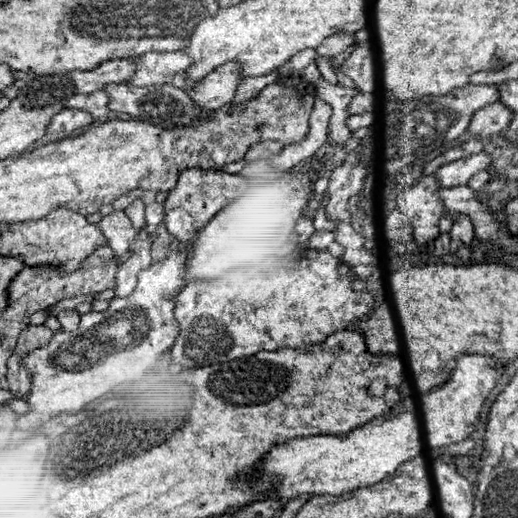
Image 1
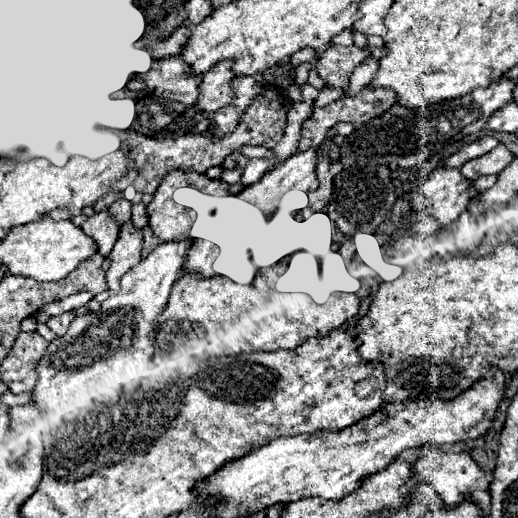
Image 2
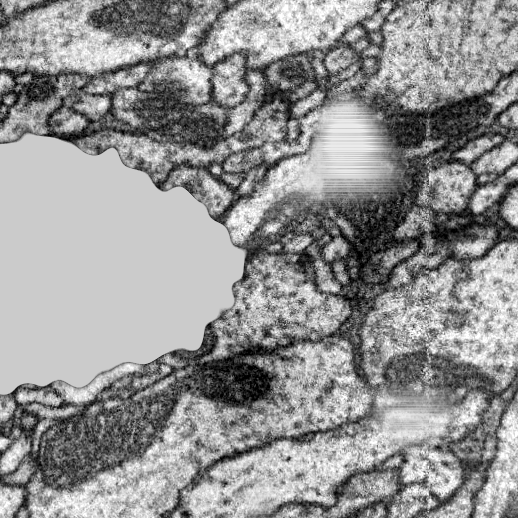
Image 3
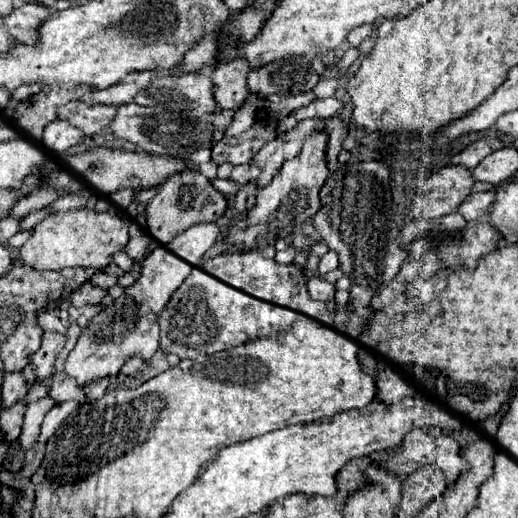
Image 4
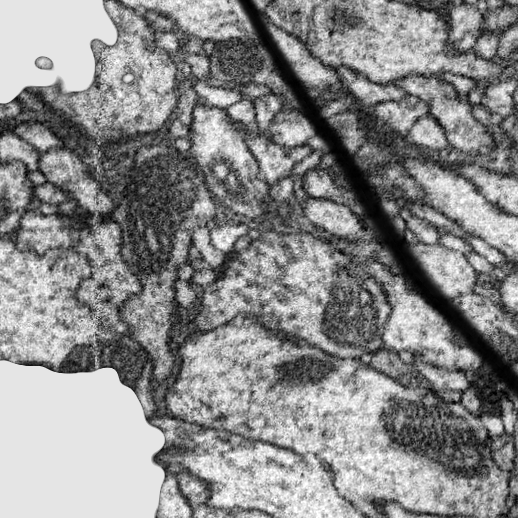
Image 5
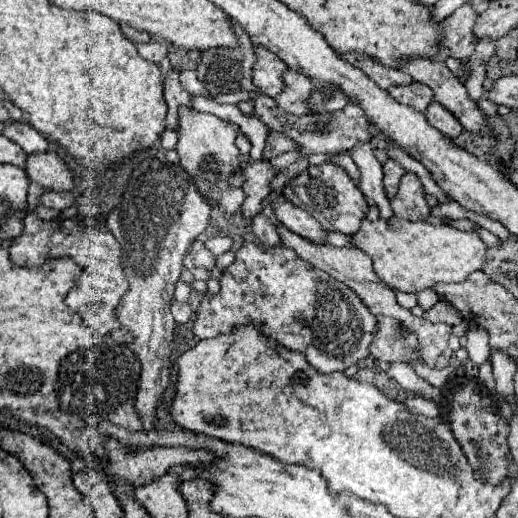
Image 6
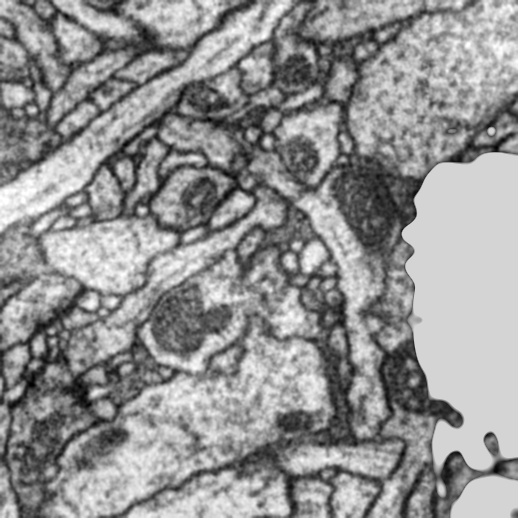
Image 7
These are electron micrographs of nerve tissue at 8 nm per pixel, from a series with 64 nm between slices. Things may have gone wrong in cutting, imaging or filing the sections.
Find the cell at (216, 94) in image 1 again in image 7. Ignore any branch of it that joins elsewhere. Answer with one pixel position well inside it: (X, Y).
(257, 68)

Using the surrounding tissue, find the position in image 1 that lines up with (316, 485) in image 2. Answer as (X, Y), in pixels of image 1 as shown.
(323, 485)

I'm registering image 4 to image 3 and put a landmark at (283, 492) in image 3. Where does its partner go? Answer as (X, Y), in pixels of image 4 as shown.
(294, 476)

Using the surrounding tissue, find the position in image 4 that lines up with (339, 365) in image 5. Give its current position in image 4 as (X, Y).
(199, 365)

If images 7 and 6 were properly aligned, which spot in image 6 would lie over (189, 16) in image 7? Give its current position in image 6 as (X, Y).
(328, 16)

